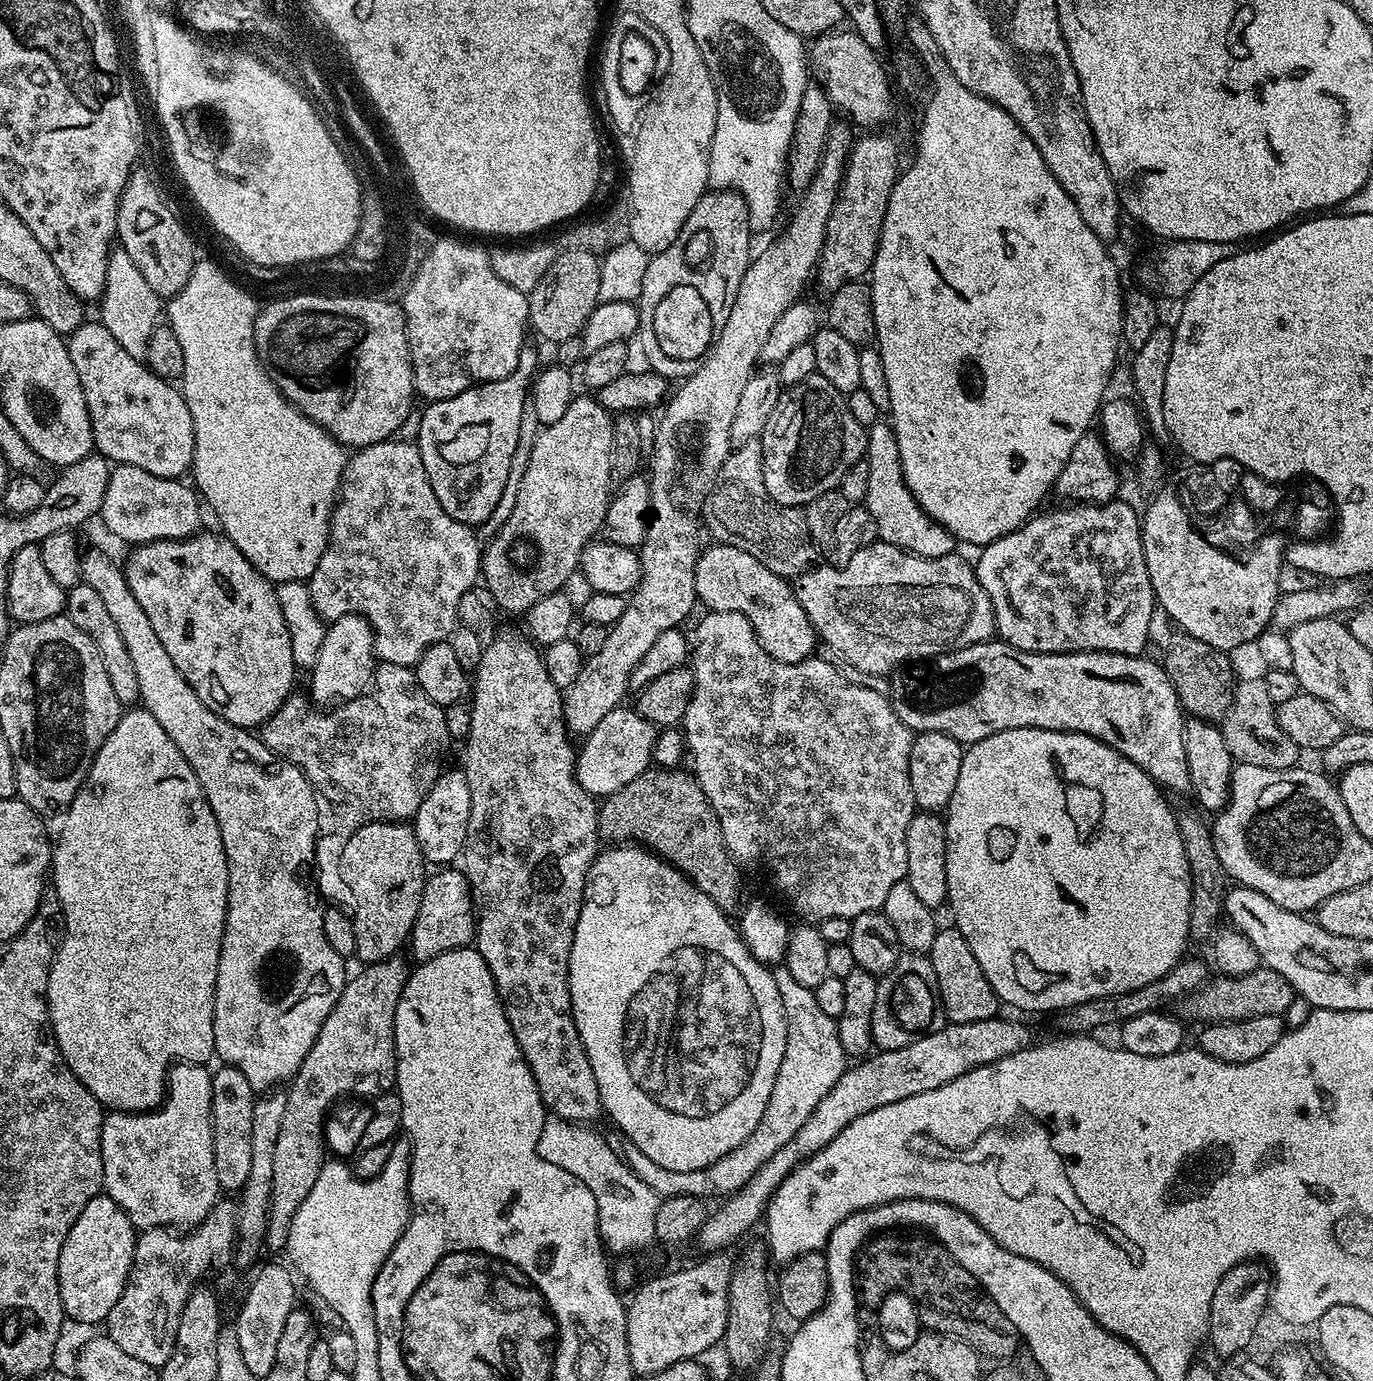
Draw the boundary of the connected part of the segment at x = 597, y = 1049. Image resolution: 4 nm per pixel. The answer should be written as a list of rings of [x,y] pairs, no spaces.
[[[631,842],[619,846],[605,847],[597,855],[596,861],[593,862],[588,871],[588,881],[584,887],[584,901],[582,902],[582,910],[578,914],[578,926],[574,930],[574,942],[570,950],[570,966],[568,967],[572,1017],[576,1023],[582,1046],[586,1050],[586,1058],[590,1058],[590,1070],[594,1070],[594,1082],[598,1082],[598,1094],[600,1095],[600,1107],[603,1115],[605,1117],[609,1116],[617,1124],[613,1125],[618,1129],[623,1139],[634,1142],[634,1146],[638,1146],[638,1150],[642,1150],[642,1154],[646,1154],[646,1158],[658,1162],[658,1166],[666,1166],[666,1170],[702,1170],[706,1166],[718,1162],[718,1158],[722,1158],[722,1154],[730,1154],[730,1150],[742,1146],[742,1142],[746,1142],[746,1138],[750,1138],[754,1126],[758,1126],[758,1122],[762,1122],[762,1113],[766,1110],[766,1102],[770,1102],[770,1090],[774,1090],[774,1078],[778,1078],[778,1066],[782,1066],[782,1054],[786,1054],[786,1018],[782,1010],[782,998],[778,994],[773,969],[756,961],[754,954],[750,954],[750,950],[745,946],[737,925],[733,921],[731,924],[728,920],[731,919],[726,913],[702,890],[694,887],[691,880],[687,876],[683,876],[673,864],[666,863],[655,852],[649,852]]]

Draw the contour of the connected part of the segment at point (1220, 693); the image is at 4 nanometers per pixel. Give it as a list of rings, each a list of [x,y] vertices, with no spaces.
[[[1181,632],[1174,634],[1166,646],[1162,667],[1179,695],[1181,707],[1193,719],[1212,723],[1223,721],[1232,705],[1236,685],[1236,675],[1232,671],[1229,655],[1199,641],[1193,635]]]

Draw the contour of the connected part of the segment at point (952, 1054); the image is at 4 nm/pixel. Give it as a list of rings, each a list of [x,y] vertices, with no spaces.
[[[993,1018],[982,1022],[962,1022],[961,1024],[945,1023],[943,1028],[929,1030],[898,1050],[886,1050],[885,1052],[876,1050],[867,1058],[853,1063],[856,1064],[853,1068],[852,1065],[845,1067],[842,1078],[838,1078],[838,1082],[834,1082],[830,1094],[826,1094],[826,1098],[822,1098],[822,1102],[818,1102],[818,1106],[814,1106],[814,1114],[810,1114],[810,1118],[806,1118],[806,1122],[802,1122],[802,1130],[798,1130],[790,1138],[790,1142],[786,1142],[776,1154],[771,1155],[766,1164],[750,1178],[750,1182],[746,1182],[746,1186],[742,1186],[742,1190],[738,1190],[732,1196],[727,1197],[719,1205],[721,1208],[717,1212],[715,1209],[704,1221],[698,1237],[698,1244],[705,1248],[703,1251],[711,1254],[728,1250],[731,1249],[730,1246],[735,1240],[741,1239],[740,1241],[743,1241],[745,1239],[743,1236],[759,1220],[761,1223],[769,1201],[775,1196],[778,1186],[782,1186],[785,1178],[801,1162],[829,1144],[846,1126],[850,1126],[850,1122],[854,1122],[854,1118],[860,1118],[862,1114],[868,1114],[870,1110],[878,1110],[878,1106],[888,1106],[890,1102],[902,1102],[902,1098],[914,1098],[914,1094],[926,1094],[926,1090],[938,1090],[938,1086],[946,1086],[946,1082],[954,1082],[954,1078],[962,1078],[962,1074],[966,1074],[970,1070],[998,1062],[1033,1043],[1034,1037],[1026,1025],[1019,1024],[1016,1020],[1000,1019]]]

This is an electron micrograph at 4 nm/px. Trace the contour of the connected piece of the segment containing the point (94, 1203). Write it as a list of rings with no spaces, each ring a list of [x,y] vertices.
[[[107,1194],[90,1198],[82,1214],[70,1226],[58,1254],[58,1290],[65,1317],[80,1324],[103,1325],[114,1302],[122,1298],[128,1271],[134,1258],[138,1230],[128,1215]]]

